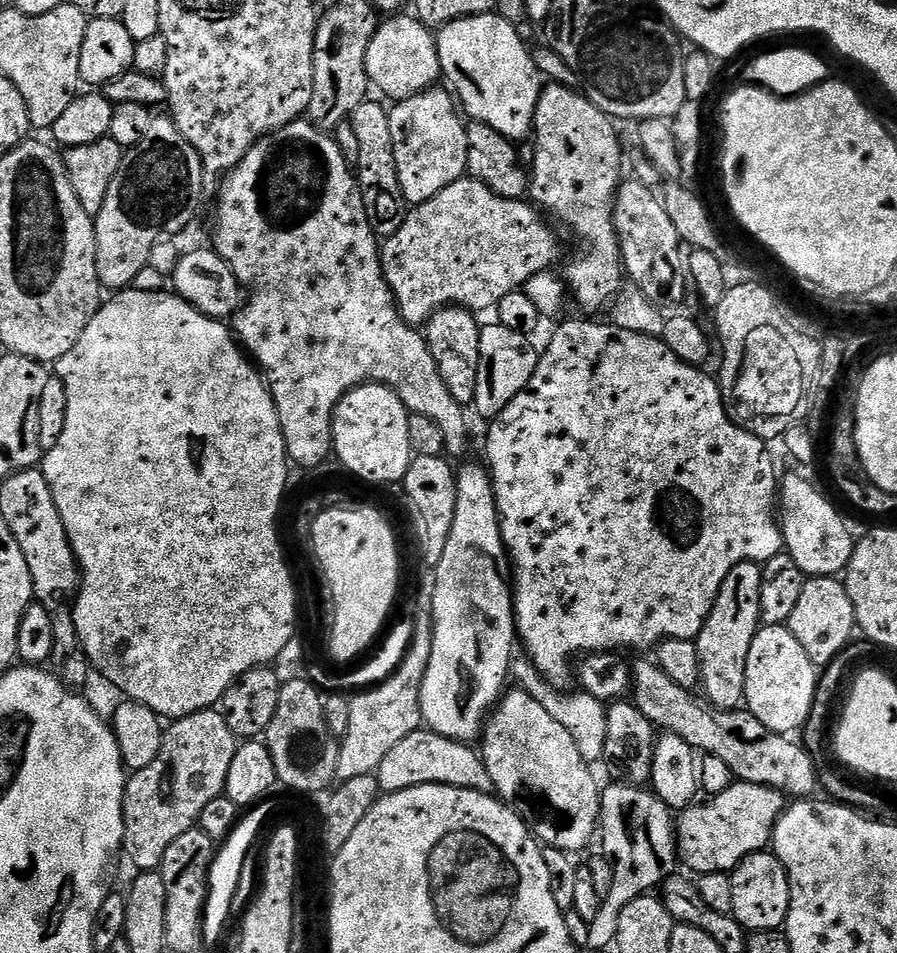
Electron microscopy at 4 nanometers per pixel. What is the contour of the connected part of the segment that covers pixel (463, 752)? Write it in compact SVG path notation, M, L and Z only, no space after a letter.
M421 730L414 734L406 734L386 758L382 758L382 766L374 774L374 780L380 783L380 792L401 792L414 786L437 784L438 786L454 786L462 790L491 793L492 779L484 757L479 751L472 749L471 743L446 738L431 730Z

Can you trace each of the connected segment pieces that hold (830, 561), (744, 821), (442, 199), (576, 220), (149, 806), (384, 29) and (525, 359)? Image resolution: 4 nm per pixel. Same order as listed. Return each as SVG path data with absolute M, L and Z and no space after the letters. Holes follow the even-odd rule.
M788 476L778 484L778 512L782 517L784 548L798 562L805 577L836 576L848 567L854 535L840 512L804 476Z
M733 782L722 794L705 801L683 809L675 821L679 863L695 874L731 873L747 856L765 851L786 807L784 793L770 786L743 782Z
M471 178L454 182L426 203L415 205L404 217L404 225L383 241L380 253L384 277L402 318L407 324L424 326L435 312L449 306L467 308L476 314L483 308L495 309L502 298L523 289L528 279L553 267L560 244L551 226L531 203L502 198L490 186Z
M549 83L541 91L534 121L536 157L532 160L532 168L530 164L530 200L553 221L561 220L580 239L580 249L573 254L572 261L569 262L568 269L562 272L562 276L570 289L571 299L573 296L588 311L585 313L596 314L592 312L600 312L604 307L607 309L616 300L626 280L613 220L613 205L616 203L617 189L622 183L620 140L612 129L613 121L608 113L599 103L592 101L591 104L578 93L576 88L564 88L561 84L553 83Z
M219 710L195 712L173 720L167 725L160 757L140 772L132 772L124 785L124 847L123 851L134 860L141 872L159 869L166 850L186 830L197 827L202 810L209 802L224 795L226 774L230 774L230 762L238 747L238 737L226 726L226 718Z
M396 14L379 25L366 50L368 79L392 99L399 102L433 87L441 79L440 59L433 29L412 14ZM408 15L408 16L404 16Z
M485 323L480 329L480 369L478 370L478 390L474 401L477 408L487 418L496 417L530 382L536 369L538 348L531 344L527 335L508 329L502 323Z

